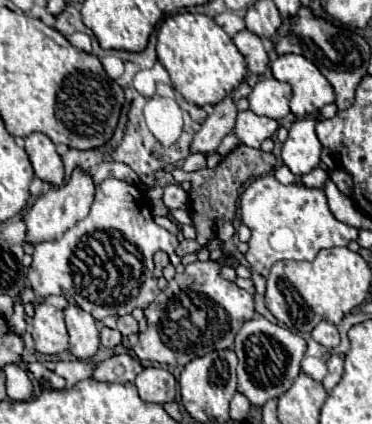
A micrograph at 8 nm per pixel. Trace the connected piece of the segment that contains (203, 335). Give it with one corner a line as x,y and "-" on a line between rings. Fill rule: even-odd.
196,261
182,275
174,275
168,287
144,309
146,331
138,333
134,353
140,361
186,365
210,351
232,349
242,323
254,317
254,297
236,283
220,277
216,261

